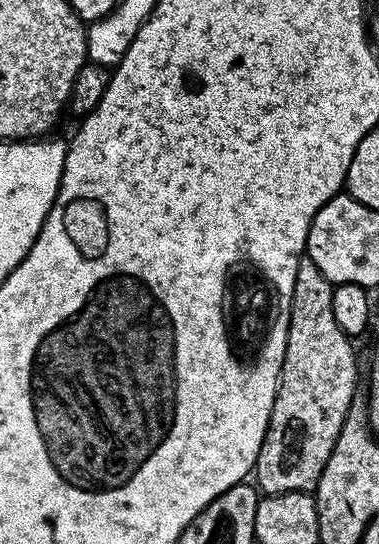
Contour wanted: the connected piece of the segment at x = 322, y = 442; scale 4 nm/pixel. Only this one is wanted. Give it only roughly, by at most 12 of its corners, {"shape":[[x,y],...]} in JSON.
{"shape":[[310,256],[255,469],[312,493],[359,390],[354,341]]}

